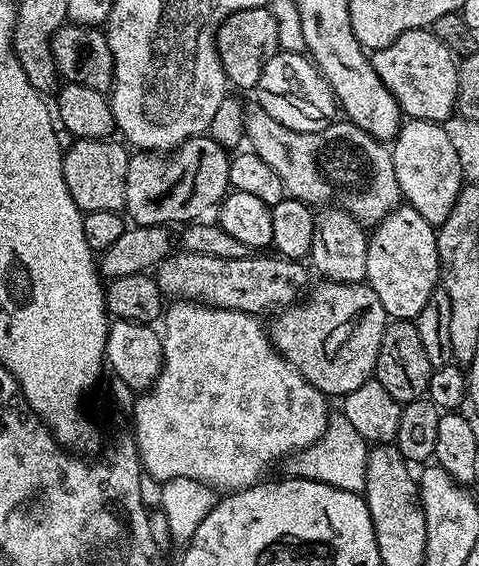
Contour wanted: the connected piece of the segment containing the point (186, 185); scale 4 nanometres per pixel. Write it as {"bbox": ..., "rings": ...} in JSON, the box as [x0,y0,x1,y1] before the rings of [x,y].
{"bbox":[124,136,230,226],"rings":[[[208,136],[188,138],[182,146],[168,152],[134,153],[127,164],[127,200],[124,213],[128,221],[139,226],[169,226],[173,222],[188,224],[200,219],[204,210],[209,210],[212,206],[214,209],[230,193],[230,157],[230,151]]]}

